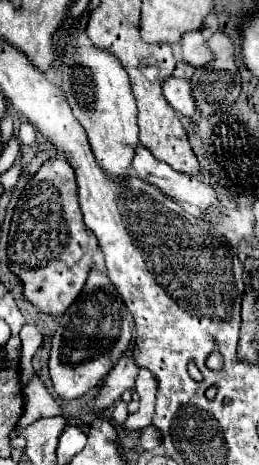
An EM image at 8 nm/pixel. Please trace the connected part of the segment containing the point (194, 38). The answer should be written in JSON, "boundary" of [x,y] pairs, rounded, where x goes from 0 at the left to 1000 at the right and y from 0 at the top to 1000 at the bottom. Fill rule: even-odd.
{"boundary":[[[722,69],[691,99],[707,108],[714,133],[753,146],[784,146],[830,125],[830,120],[815,120],[815,112],[799,103],[799,86],[776,77],[776,69]]]}

